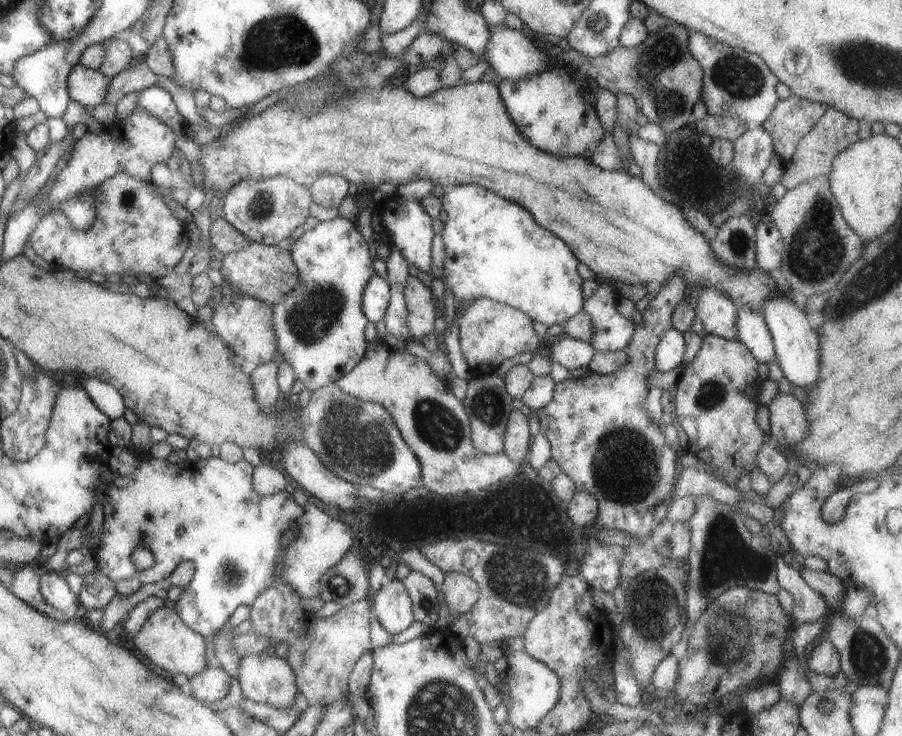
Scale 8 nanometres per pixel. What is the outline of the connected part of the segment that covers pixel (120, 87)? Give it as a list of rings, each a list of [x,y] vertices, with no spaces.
[[[145,64],[128,66],[114,77],[110,77],[104,102],[115,105],[123,96],[133,90],[151,86],[157,81],[157,75],[153,74]]]

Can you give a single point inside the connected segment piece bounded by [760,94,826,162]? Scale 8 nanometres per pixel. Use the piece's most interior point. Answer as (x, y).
(790, 118)

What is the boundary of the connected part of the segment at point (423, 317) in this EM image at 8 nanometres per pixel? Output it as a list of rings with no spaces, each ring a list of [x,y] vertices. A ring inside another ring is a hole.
[[[408,275],[402,288],[404,305],[407,311],[406,325],[409,336],[419,341],[423,334],[432,332],[436,308],[433,305],[430,288],[419,279]]]

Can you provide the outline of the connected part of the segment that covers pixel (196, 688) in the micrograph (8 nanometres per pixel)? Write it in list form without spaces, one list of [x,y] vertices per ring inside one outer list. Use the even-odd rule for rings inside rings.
[[[205,667],[188,676],[180,691],[198,701],[213,703],[219,701],[229,690],[230,676],[221,667]]]

